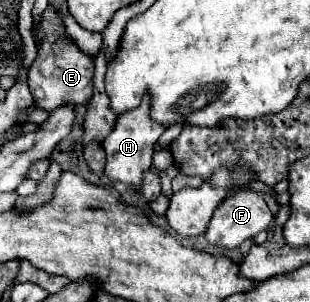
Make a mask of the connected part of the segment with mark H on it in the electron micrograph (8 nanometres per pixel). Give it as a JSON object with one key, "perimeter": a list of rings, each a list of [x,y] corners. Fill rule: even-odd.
{"perimeter":[[[146,97],[146,101],[142,101],[136,109],[118,115],[112,133],[102,143],[104,149],[106,149],[106,169],[104,169],[104,173],[114,181],[122,181],[122,183],[126,183],[134,189],[140,189],[142,175],[152,165],[154,145],[158,143],[158,137],[164,133],[164,129],[166,127],[158,125],[158,121],[150,121],[150,97]]]}

